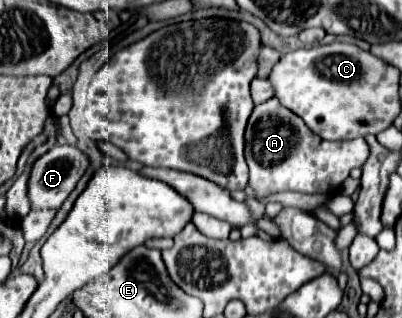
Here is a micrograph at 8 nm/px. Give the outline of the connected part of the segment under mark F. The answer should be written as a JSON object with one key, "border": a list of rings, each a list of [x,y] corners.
{"border":[[[53,145],[45,155],[37,157],[37,161],[31,165],[29,181],[27,181],[27,197],[31,203],[31,211],[39,209],[59,209],[61,203],[67,199],[67,195],[73,191],[81,175],[85,173],[89,165],[89,159],[71,145]]]}

